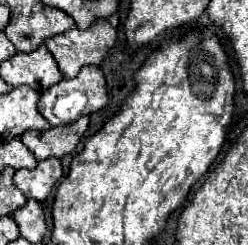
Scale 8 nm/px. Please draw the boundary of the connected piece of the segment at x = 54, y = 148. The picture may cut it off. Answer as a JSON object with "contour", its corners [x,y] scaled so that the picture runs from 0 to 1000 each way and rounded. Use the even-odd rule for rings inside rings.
{"contour":[[[323,478],[298,502],[202,518],[194,535],[105,535],[89,551],[89,584],[145,633],[153,657],[194,641],[250,641],[306,608],[323,559],[355,527],[355,478]]]}

